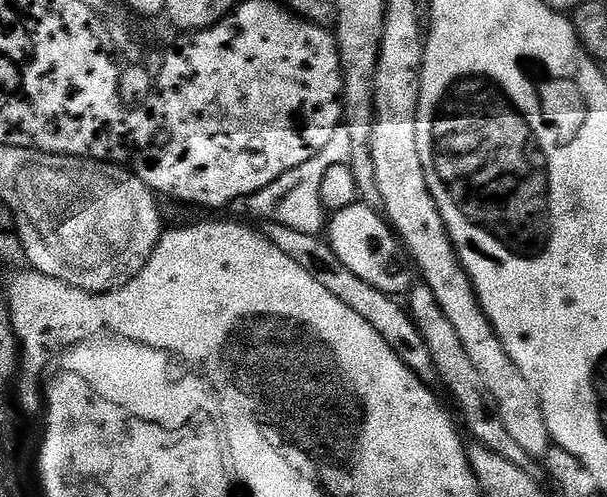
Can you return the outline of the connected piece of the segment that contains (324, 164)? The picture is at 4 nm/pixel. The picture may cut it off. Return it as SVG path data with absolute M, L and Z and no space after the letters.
M340 125L337 132L333 132L329 144L325 144L325 148L321 148L313 160L301 164L301 168L293 168L293 172L285 172L285 176L273 180L269 188L251 195L249 205L260 214L260 219L285 224L285 228L293 228L296 232L322 235L328 225L329 214L321 204L321 179L325 177L325 172L329 172L329 168L345 166L350 161L349 128Z

